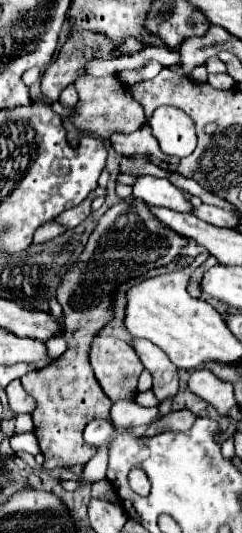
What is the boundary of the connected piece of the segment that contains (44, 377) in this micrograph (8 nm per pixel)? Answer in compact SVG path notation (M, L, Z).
M127 199L121 201L117 205L113 205L101 219L97 229L91 233L85 251L81 255L81 259L75 263L75 267L71 267L71 271L67 273L67 277L63 277L63 283L57 289L57 301L63 307L63 327L65 327L65 341L67 341L67 351L59 357L59 361L55 361L55 365L49 365L47 369L39 369L33 373L27 373L21 377L21 385L23 389L35 399L37 407L31 413L33 415L33 423L35 423L35 435L39 439L39 447L41 453L45 455L43 461L43 469L51 471L55 467L73 467L73 465L85 465L93 455L95 455L95 447L87 445L83 441L83 429L87 425L87 421L91 419L109 419L109 409L111 409L111 399L103 393L103 389L99 389L99 383L95 381L93 369L89 365L89 347L93 337L97 335L97 331L109 321L111 313L109 313L109 293L107 291L99 291L99 289L91 289L93 283L107 283L107 285L119 285L125 279L131 277L139 277L143 273L147 273L149 269L161 267L171 263L181 249L185 249L189 245L189 239L175 233L173 229L169 229L167 225L163 225L161 221L157 221L147 203L139 201L139 199Z

